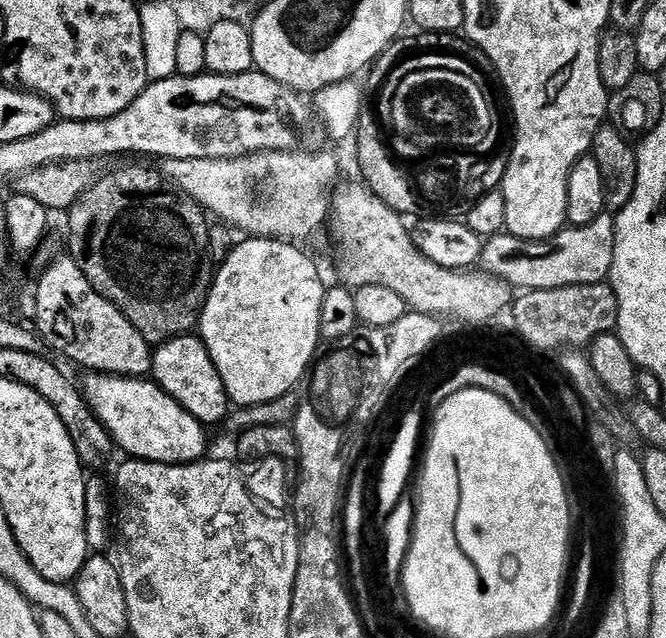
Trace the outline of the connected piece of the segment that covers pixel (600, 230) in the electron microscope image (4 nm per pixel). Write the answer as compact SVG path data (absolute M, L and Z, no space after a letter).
M605 214L586 227L565 227L549 241L522 240L506 232L506 246L490 246L490 258L482 251L478 264L485 274L518 290L601 284L611 275L615 241L615 217Z

